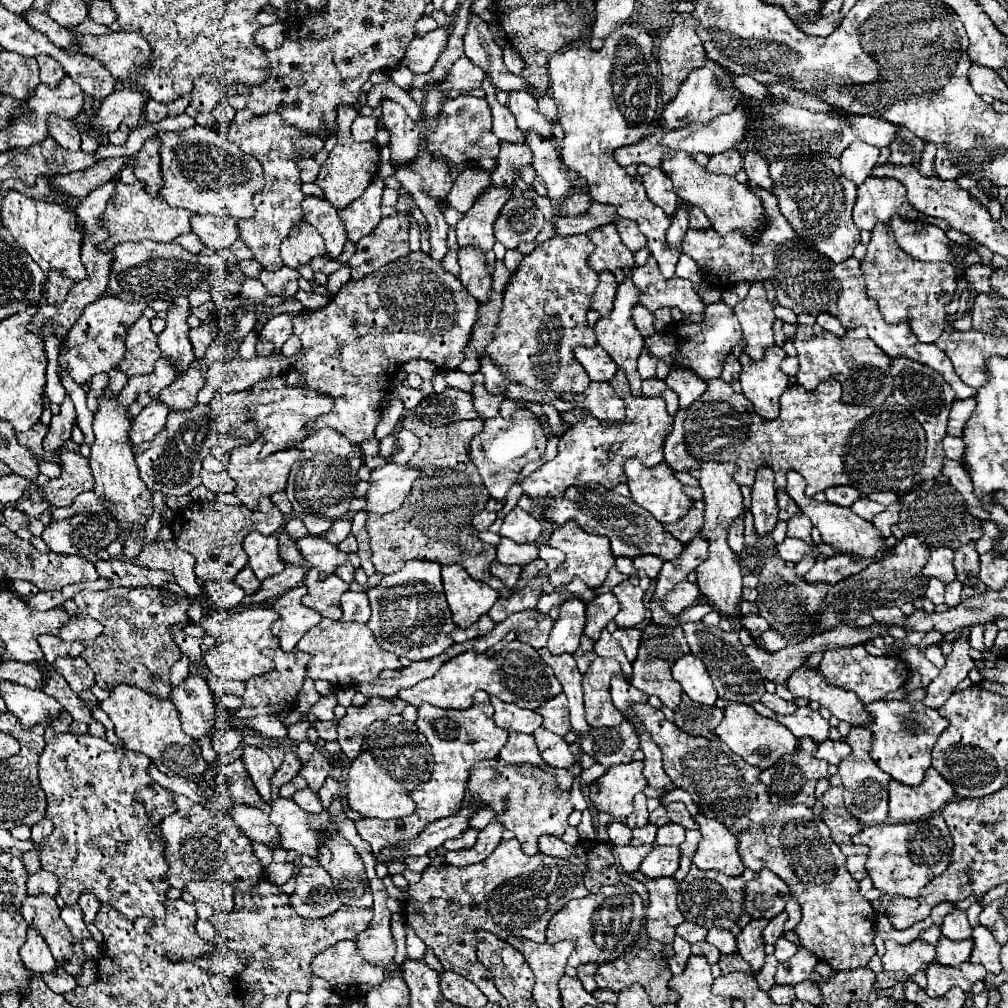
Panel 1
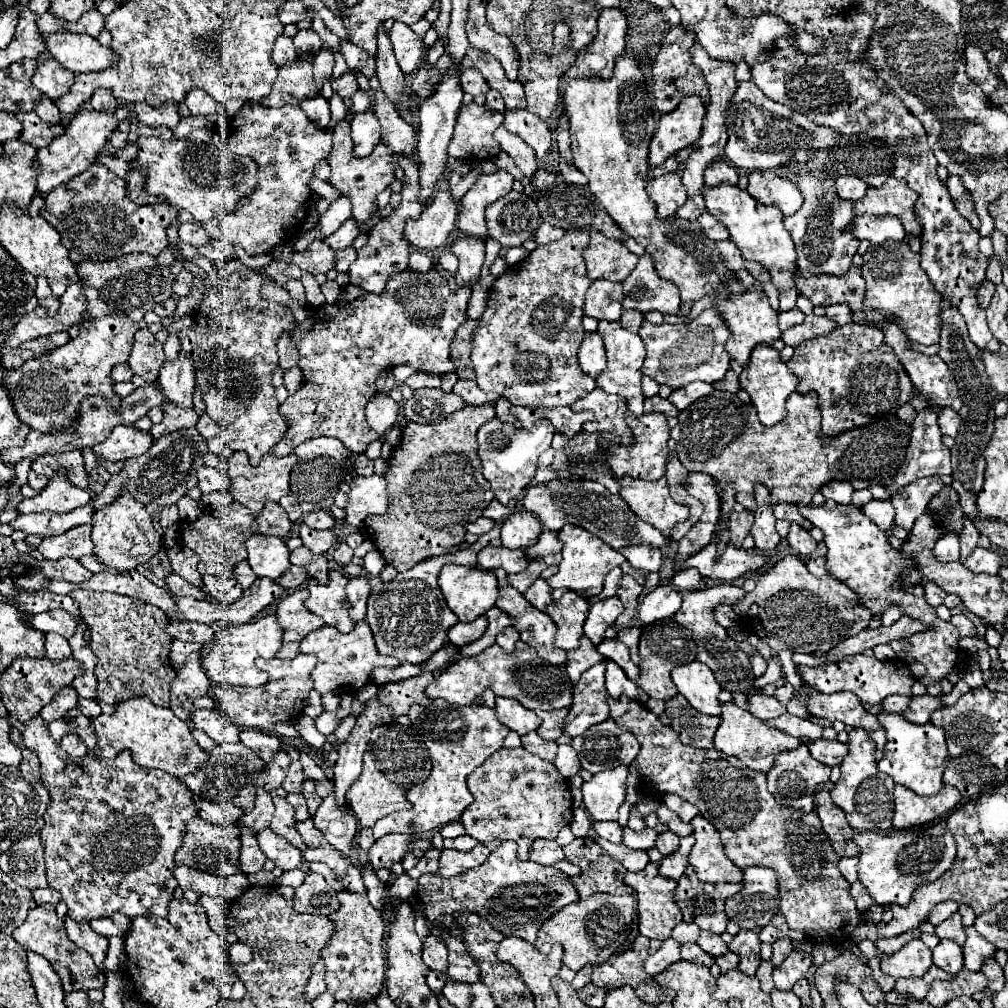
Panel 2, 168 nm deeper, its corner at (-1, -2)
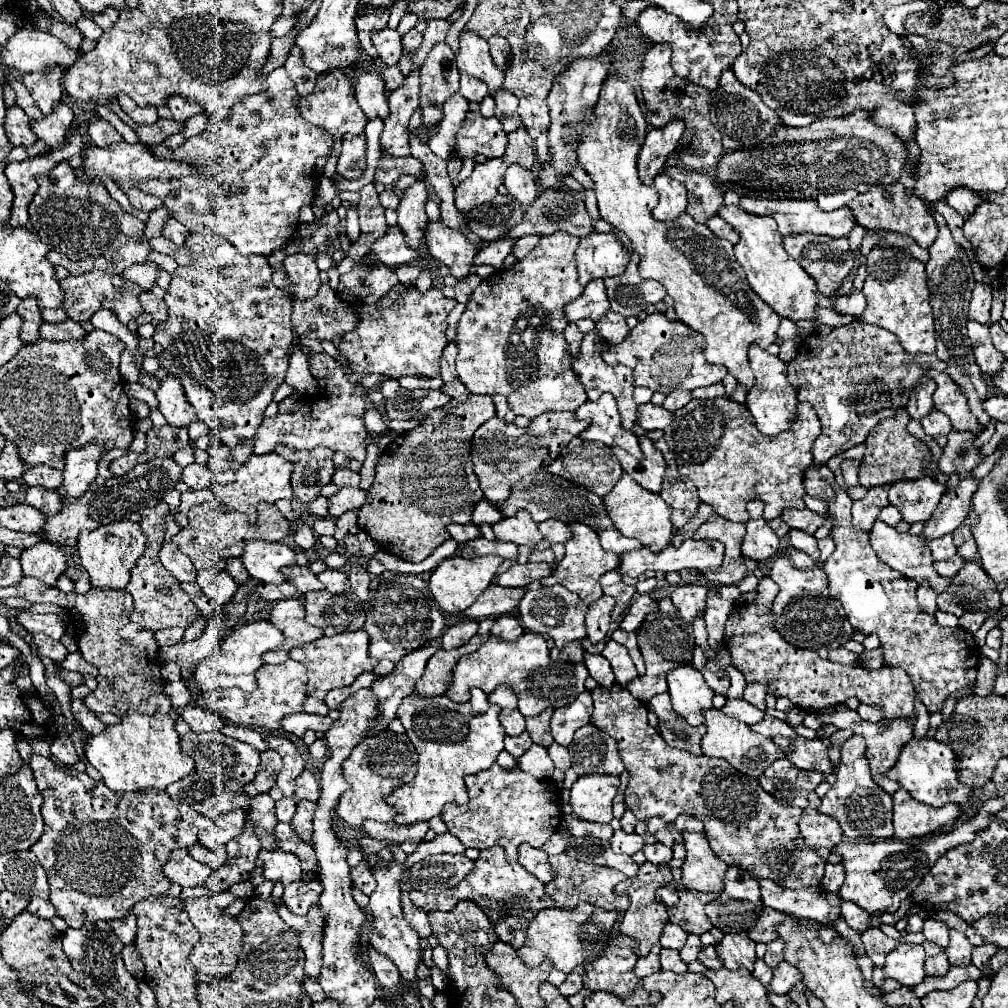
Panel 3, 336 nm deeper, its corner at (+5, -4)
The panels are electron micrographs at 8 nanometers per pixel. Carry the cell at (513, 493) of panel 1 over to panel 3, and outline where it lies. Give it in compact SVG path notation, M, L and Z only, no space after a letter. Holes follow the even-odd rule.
M396 574L390 580L382 580L374 590L368 592L364 612L364 630L370 634L368 654L376 660L388 658L394 664L398 664L402 656L424 646L426 642L438 640L446 630L446 620L436 600L432 600L426 582L418 574Z

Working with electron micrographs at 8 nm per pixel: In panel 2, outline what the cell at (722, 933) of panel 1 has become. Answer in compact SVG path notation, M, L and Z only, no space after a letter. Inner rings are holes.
M700 932L700 936L698 936L696 942L698 942L698 946L702 946L706 952L710 952L714 958L720 956L720 954L724 954L724 952L728 952L728 946L720 940L720 936L710 934L710 932Z

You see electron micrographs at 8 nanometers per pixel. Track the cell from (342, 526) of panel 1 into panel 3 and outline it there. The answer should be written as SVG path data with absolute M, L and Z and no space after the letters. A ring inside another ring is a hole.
M302 524L302 526L298 526L298 530L294 534L294 542L298 544L298 548L302 548L306 552L306 550L314 548L316 536L314 536L314 532L312 532L312 528L308 524Z

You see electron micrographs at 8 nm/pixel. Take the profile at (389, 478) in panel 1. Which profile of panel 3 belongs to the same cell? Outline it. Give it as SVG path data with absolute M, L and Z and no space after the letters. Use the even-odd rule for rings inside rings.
M344 486L344 488L340 488L340 492L336 496L330 498L328 512L332 518L340 518L348 510L360 510L364 504L368 504L368 492L366 490Z

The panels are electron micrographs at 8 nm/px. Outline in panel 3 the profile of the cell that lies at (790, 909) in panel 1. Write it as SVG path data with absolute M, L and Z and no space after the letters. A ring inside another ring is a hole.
M780 962L774 970L774 978L770 982L770 990L774 994L788 994L792 990L792 986L796 982L800 982L802 976L800 976L800 970L796 966L792 966L790 962Z

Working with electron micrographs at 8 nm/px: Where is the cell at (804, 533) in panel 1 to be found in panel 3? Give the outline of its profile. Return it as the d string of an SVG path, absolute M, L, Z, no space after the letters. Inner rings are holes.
M790 530L788 536L790 536L790 544L792 544L794 548L806 552L814 562L818 562L820 550L818 550L818 546L816 546L816 538L814 538L814 536L810 536L810 534L806 534L806 532L800 532L800 530Z

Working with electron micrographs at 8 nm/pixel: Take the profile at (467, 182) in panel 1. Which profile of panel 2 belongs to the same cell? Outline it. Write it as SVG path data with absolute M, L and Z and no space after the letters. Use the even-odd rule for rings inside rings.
M440 190L418 218L410 218L410 222L406 222L406 242L418 250L442 248L446 246L454 224L456 202L450 198L448 190Z

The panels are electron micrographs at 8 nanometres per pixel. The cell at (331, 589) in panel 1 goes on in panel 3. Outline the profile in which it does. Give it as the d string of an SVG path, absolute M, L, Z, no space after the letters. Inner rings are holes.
M326 570L318 574L318 580L324 582L324 590L308 592L304 596L306 622L322 628L324 636L336 636L346 630L360 630L364 626L364 610L358 600L352 600L352 590L348 584L348 574L340 570Z

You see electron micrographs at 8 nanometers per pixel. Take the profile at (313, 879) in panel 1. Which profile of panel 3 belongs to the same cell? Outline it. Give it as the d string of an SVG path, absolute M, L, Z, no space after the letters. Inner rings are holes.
M296 880L284 888L284 904L292 914L308 914L318 906L322 884L318 880Z

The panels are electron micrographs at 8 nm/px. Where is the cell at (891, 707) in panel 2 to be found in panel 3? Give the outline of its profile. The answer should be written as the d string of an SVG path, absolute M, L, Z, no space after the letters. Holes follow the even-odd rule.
M860 704L860 708L856 710L864 720L868 722L878 722L884 718L884 708L882 706L866 706L866 704Z

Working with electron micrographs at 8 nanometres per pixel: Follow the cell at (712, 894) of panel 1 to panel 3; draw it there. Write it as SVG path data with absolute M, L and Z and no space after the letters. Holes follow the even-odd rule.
M672 870L672 882L656 892L658 900L666 904L670 922L682 926L690 934L704 934L710 932L712 922L704 912L704 906L718 898L718 894L708 892L696 892L688 890L682 884L682 870Z

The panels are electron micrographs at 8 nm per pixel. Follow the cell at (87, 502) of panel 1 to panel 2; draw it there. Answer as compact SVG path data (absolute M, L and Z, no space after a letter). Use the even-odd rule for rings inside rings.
M88 504L66 514L20 514L8 524L12 530L20 530L24 534L38 534L42 538L58 536L74 526L92 524L92 506Z

